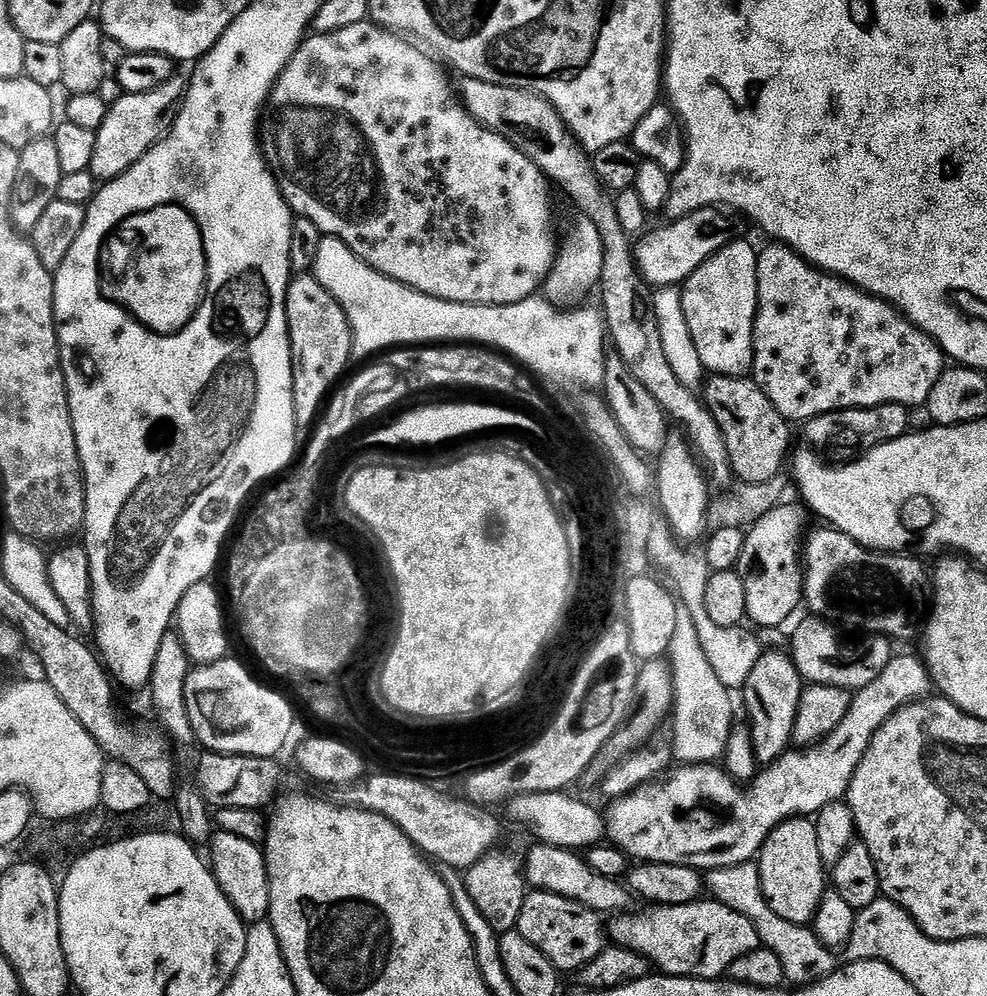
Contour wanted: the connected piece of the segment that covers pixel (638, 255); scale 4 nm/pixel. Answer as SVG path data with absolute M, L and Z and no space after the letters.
M720 206L699 208L682 218L665 223L665 228L657 232L649 231L641 235L635 245L634 255L644 283L656 290L683 285L684 281L692 277L694 270L702 266L702 262L709 260L719 248L737 239L736 224L727 215L731 216Z

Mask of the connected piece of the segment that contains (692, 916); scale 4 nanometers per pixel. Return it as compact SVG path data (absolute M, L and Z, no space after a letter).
M701 898L682 906L666 906L653 904L644 906L641 912L625 911L617 915L610 924L610 936L621 948L629 948L644 957L653 969L665 976L691 976L694 980L718 980L727 973L730 965L742 958L742 954L750 954L750 950L761 947L758 930L754 930L754 922L738 910L730 910L730 906L720 904L711 898Z

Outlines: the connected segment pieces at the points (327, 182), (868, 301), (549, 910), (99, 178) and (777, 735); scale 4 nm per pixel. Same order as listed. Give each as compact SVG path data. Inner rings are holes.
M375 22L309 35L268 97L266 115L262 120L262 147L268 166L280 185L285 202L297 217L314 222L323 235L346 242L346 246L374 266L374 270L422 294L450 302L482 306L506 306L522 302L541 291L557 260L558 240L552 237L552 196L548 193L550 181L529 156L522 154L522 150L514 147L506 138L496 135L496 132L482 127L467 111L445 70L427 56L429 53L423 47L415 46L420 47L411 39L381 28Z
M768 242L764 249L762 247L759 249L756 258L756 278L758 280L758 306L756 307L756 321L752 335L754 358L750 376L766 394L766 398L770 398L774 410L778 410L778 414L782 414L784 420L807 422L813 420L815 416L825 416L827 412L845 412L847 408L876 408L879 404L927 405L930 390L934 390L934 382L938 382L938 378L944 373L945 354L931 336L927 336L921 328L911 324L888 301L881 300L878 296L872 296L856 287L855 284L850 284L830 272L821 272L815 264L809 264L800 253L789 248L787 244L779 242Z
M529 891L522 902L522 914L516 928L545 958L555 966L557 973L579 973L606 947L606 928L600 925L601 913L591 912L573 900L549 892Z
M180 74L172 76L170 82L146 94L126 94L109 107L106 122L102 122L102 126L95 132L94 158L88 167L96 182L107 182L118 178L161 140L169 127L174 109L184 99L186 80L182 76Z
M761 651L758 662L754 662L754 670L750 670L750 678L746 678L742 689L748 716L752 719L752 745L761 765L773 764L778 757L789 751L801 691L802 677L791 655L787 651Z

